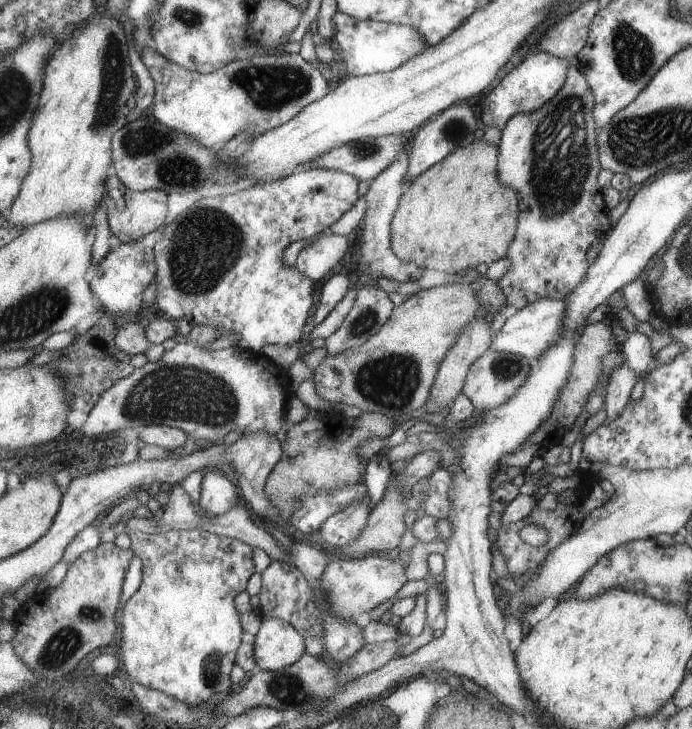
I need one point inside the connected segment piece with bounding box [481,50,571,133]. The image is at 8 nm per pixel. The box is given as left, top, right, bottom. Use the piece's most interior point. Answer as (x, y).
(538, 79)

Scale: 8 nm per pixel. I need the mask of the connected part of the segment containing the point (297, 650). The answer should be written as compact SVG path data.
M267 617L262 619L255 641L257 670L277 672L292 667L308 652L305 637L292 624Z

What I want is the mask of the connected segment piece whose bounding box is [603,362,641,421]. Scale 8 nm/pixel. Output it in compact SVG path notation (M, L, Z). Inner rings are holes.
M626 362L621 364L611 376L611 384L607 386L603 406L606 409L607 421L619 420L623 410L627 408L633 389L639 382L639 374Z

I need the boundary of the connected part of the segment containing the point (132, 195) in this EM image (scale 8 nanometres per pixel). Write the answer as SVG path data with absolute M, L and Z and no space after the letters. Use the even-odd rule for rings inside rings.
M115 171L109 173L108 195L104 200L109 230L121 243L141 241L141 238L147 236L149 232L161 231L166 226L167 216L169 217L167 195L168 192L165 190L134 191L117 176Z

